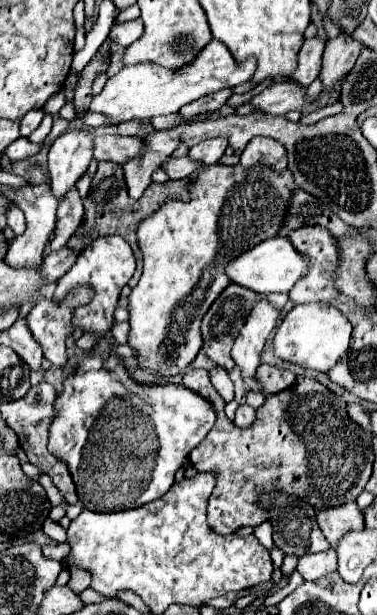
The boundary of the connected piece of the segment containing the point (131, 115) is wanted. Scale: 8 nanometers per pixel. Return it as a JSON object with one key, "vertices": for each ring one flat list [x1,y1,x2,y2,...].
{"vertices":[[212,39,198,55,196,61,190,61,184,69,164,69,160,65,144,63,144,65,126,65,118,75,110,77,104,85,102,93,94,95,88,111,104,113,116,123,130,119,150,119,156,115,176,113,182,105,192,103,208,93,216,93,220,89,230,89,240,83,246,83,256,69,256,61,248,59,242,67,234,61,228,47,216,39]]}

